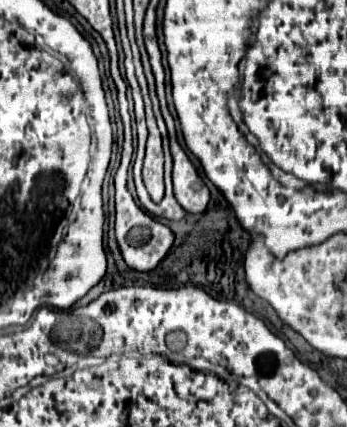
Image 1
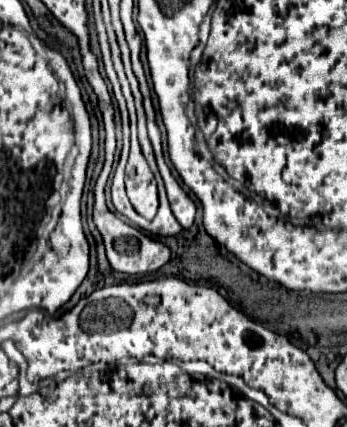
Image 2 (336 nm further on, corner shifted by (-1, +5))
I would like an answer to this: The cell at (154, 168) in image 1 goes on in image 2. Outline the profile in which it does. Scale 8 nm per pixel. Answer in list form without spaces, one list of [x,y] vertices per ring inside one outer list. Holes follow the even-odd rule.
[[[134,110],[130,114],[130,128],[132,128],[132,148],[126,166],[126,192],[134,210],[144,218],[152,220],[158,210],[158,188],[156,188],[154,174],[140,150]]]

